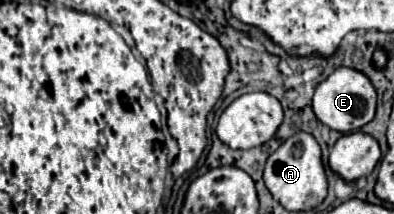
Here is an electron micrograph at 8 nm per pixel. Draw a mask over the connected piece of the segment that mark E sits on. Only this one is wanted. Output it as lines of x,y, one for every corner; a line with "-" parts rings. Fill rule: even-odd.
337,68
327,80
323,80
315,88
313,96
313,112
315,116
329,126
331,130
337,130
341,134
347,134
351,130
359,130
361,126
369,124
375,118
375,106
377,106
377,92
369,78
353,68

